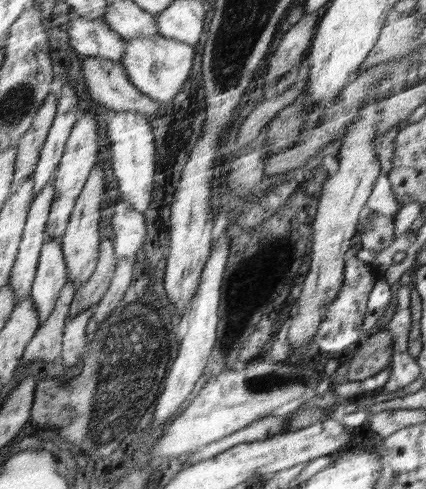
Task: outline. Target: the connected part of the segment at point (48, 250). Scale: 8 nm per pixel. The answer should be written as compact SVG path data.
M46 235L29 294L39 313L39 326L44 325L55 310L68 273L62 240Z

